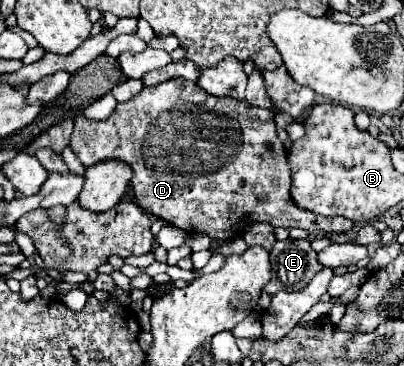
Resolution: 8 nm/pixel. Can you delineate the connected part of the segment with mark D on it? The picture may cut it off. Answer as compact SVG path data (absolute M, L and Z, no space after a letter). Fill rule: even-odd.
M171 79L155 87L145 87L131 101L119 103L113 115L105 121L89 121L79 115L71 133L71 149L83 167L101 161L117 159L133 169L129 181L137 205L183 229L187 235L203 233L215 241L235 239L251 223L269 223L273 227L301 227L309 233L349 233L355 223L343 217L321 217L305 209L297 209L289 197L291 169L287 165L287 151L275 133L273 111L251 107L247 101L231 97L213 97L199 89L195 81Z

